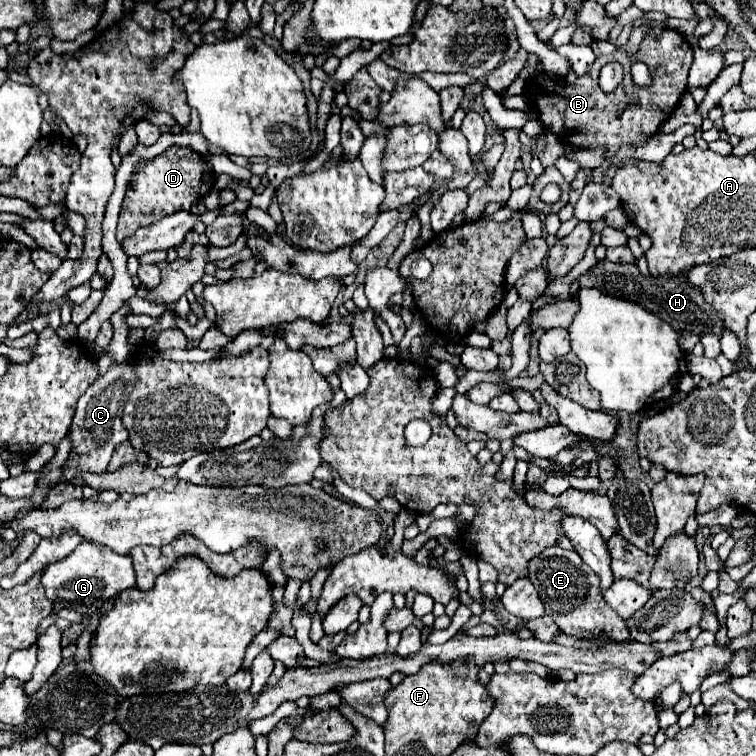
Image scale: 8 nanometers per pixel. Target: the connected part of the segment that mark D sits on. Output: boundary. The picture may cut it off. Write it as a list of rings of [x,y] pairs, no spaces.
[[[172,145],[162,155],[140,163],[132,175],[132,185],[126,191],[118,217],[118,241],[132,235],[136,229],[158,223],[162,217],[176,211],[188,211],[200,197],[206,197],[214,187],[216,173],[210,163],[190,147]]]

